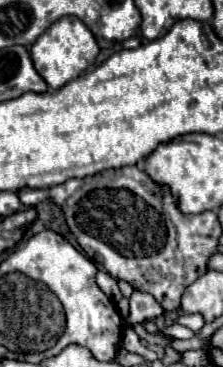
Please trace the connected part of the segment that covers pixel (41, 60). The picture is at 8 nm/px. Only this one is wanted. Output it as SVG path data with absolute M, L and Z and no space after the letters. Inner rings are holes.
M63 16L57 22L53 22L39 38L37 42L31 46L29 50L31 60L35 70L45 78L45 82L49 84L49 88L61 88L67 82L79 78L97 58L99 54L99 46L91 34L91 30L75 16Z

